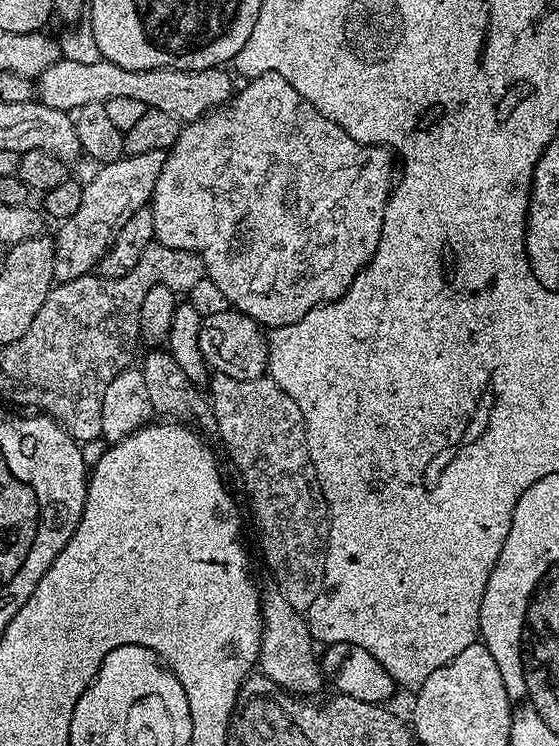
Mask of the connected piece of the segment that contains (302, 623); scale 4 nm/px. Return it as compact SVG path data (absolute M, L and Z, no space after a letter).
M279 590L271 591L265 591L260 602L260 618L264 621L264 628L260 631L259 671L264 671L261 672L263 679L274 682L285 692L300 698L315 697L315 692L325 686L326 679L321 671L317 645L312 639L308 621L294 610L294 606L290 606L290 602L286 602Z

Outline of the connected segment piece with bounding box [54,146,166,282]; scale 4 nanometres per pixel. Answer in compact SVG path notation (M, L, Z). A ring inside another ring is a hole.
M157 146L133 151L121 156L119 160L101 164L95 169L97 172L93 174L92 181L83 185L84 193L78 210L54 232L54 274L57 281L82 278L99 265L118 229L151 201L165 159L165 149Z

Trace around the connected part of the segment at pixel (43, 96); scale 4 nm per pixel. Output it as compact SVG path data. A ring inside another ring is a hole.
M62 58L54 66L50 66L38 77L38 100L39 103L57 108L66 113L86 106L87 104L104 104L110 98L134 98L142 102L145 109L160 113L161 117L172 116L178 122L191 122L207 116L209 112L215 112L227 105L233 99L234 87L232 88L231 71L223 67L201 68L196 72L183 72L180 66L170 68L155 68L154 70L126 70L114 62L101 58L98 62L74 62L71 58Z

